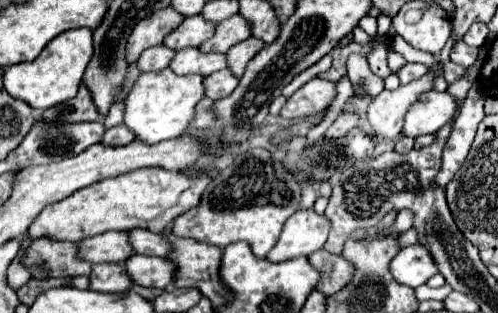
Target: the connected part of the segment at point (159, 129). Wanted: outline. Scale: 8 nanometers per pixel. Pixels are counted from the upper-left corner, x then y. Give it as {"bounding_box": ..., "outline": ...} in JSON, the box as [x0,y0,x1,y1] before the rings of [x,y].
{"bounding_box":[124,69,204,143],"outline":[[[164,69],[158,73],[142,73],[128,97],[124,99],[124,125],[146,143],[176,139],[190,127],[196,115],[196,105],[204,97],[204,75],[176,75],[172,69]]]}

